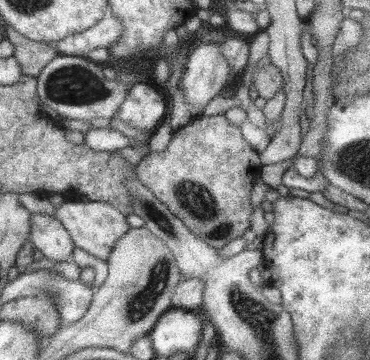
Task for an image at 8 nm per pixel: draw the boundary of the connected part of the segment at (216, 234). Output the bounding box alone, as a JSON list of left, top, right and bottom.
[136,114,262,249]

